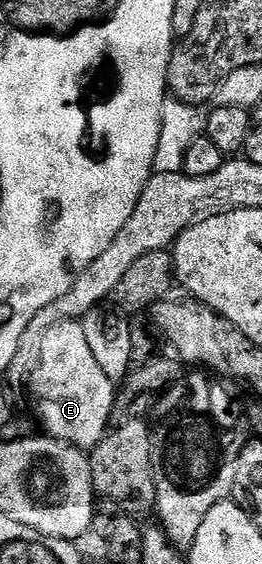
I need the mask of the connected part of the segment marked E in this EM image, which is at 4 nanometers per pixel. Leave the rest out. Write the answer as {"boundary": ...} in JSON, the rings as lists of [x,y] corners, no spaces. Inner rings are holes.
{"boundary":[[[59,321],[59,325],[51,325],[41,342],[40,351],[36,352],[37,368],[33,371],[33,380],[29,387],[37,398],[36,418],[45,426],[44,434],[50,439],[58,439],[69,443],[73,447],[92,449],[105,438],[110,430],[109,418],[113,415],[113,387],[114,380],[103,373],[99,361],[91,354],[91,345],[87,345],[87,337],[83,334],[83,325],[80,321]]]}

